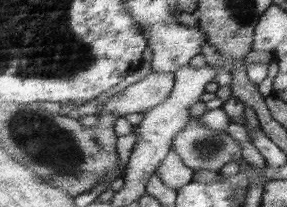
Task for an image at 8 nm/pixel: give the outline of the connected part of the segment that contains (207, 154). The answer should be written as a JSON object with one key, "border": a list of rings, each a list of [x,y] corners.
{"border":[[[197,118],[191,119],[172,145],[185,165],[194,171],[215,171],[220,174],[227,163],[243,157],[241,145],[229,133],[214,131]]]}

